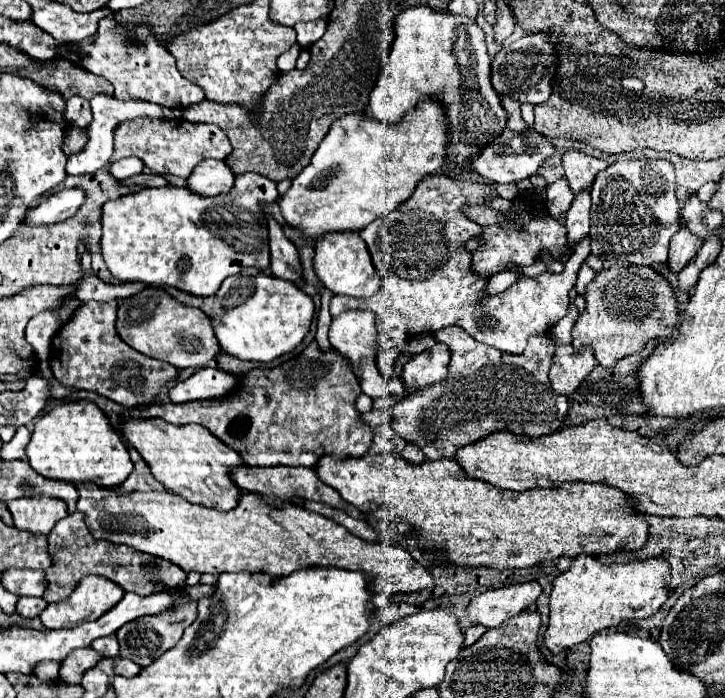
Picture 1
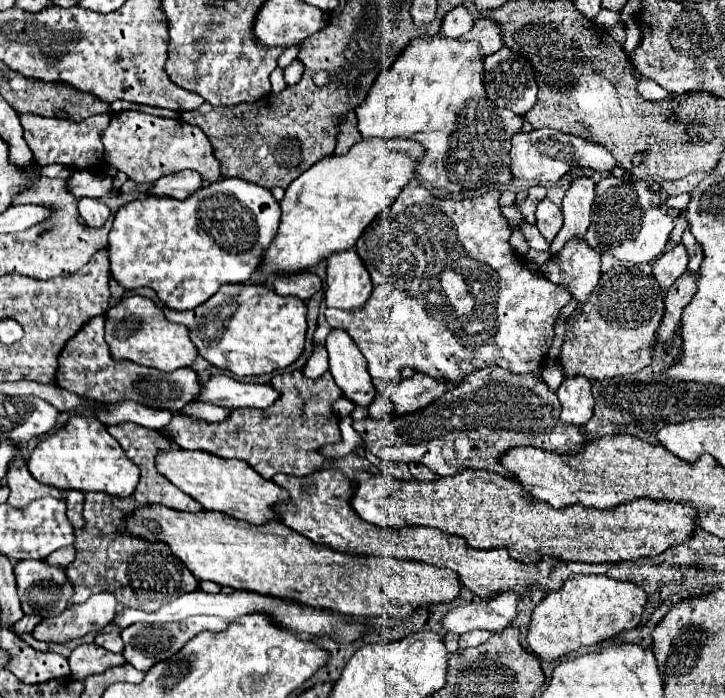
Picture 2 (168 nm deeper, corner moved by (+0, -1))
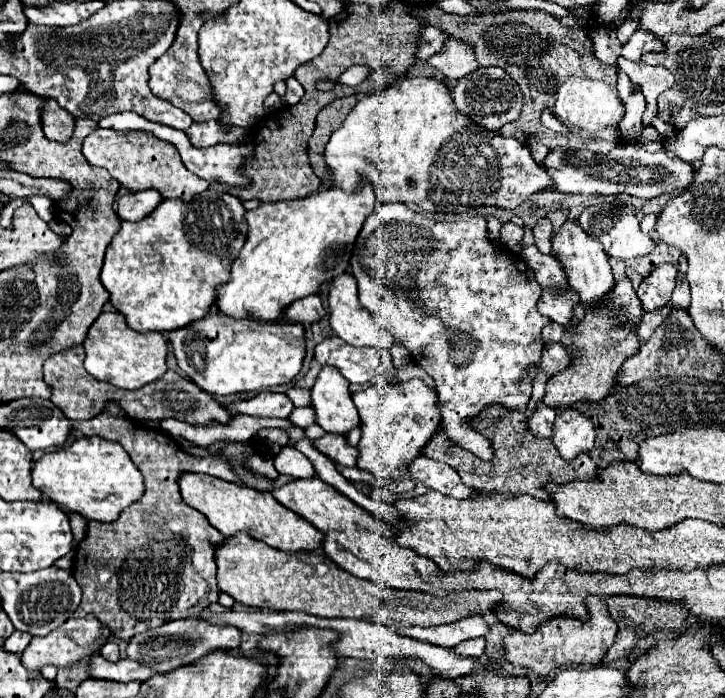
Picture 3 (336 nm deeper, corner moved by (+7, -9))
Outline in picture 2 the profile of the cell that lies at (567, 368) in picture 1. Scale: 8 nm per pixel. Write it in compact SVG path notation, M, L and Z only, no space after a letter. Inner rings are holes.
M583 375L567 377L561 381L559 389L555 391L561 401L561 421L565 425L583 425L593 415L593 395L591 395L591 381Z

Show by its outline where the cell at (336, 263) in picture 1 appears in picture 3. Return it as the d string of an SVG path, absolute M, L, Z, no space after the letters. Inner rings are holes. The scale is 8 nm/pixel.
M342 273L340 277L336 277L336 281L330 283L330 295L328 295L328 307L330 307L330 327L334 329L334 333L346 341L348 345L354 347L380 347L380 349L390 349L394 343L394 337L382 329L378 325L378 321L374 321L370 311L364 311L364 307L358 301L358 287L356 287L356 279L352 275Z

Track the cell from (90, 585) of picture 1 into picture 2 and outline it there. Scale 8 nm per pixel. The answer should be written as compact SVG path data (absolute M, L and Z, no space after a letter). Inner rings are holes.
M101 591L91 595L81 605L71 605L63 613L55 617L43 619L33 635L41 641L65 643L71 639L79 639L87 633L99 633L105 625L113 621L117 613L117 601L111 591Z

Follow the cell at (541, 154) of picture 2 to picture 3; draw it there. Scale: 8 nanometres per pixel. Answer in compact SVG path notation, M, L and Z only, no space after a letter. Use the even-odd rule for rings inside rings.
M620 145L614 151L602 155L586 149L564 151L554 149L546 157L546 173L554 181L554 191L582 193L582 195L630 195L640 199L652 199L668 195L674 189L684 191L692 183L694 165L680 159L668 149L656 153L644 151L640 145Z

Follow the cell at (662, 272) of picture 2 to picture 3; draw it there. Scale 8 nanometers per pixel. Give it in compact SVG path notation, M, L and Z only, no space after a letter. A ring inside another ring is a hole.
M666 263L654 269L646 279L642 279L636 295L640 297L644 311L656 311L668 305L674 287L676 287L676 265Z

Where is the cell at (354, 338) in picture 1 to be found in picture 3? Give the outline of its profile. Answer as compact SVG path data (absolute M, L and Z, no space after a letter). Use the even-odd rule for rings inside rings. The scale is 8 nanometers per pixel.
M322 369L312 387L312 409L316 423L334 435L346 435L358 425L358 413L348 391L348 383L336 369Z

